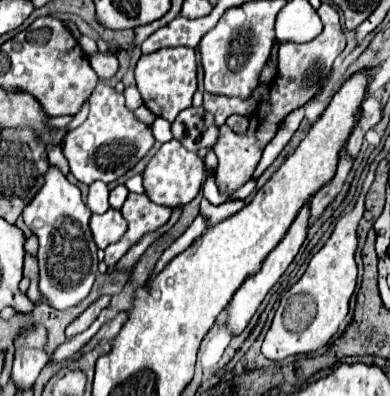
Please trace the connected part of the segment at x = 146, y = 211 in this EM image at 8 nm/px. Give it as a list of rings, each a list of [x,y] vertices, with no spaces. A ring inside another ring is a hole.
[[[142,192],[142,194],[130,194],[126,198],[126,202],[124,202],[124,208],[120,212],[122,212],[122,216],[128,222],[128,230],[122,236],[120,242],[110,244],[104,250],[106,252],[104,262],[108,266],[114,266],[136,242],[142,240],[142,236],[146,236],[146,234],[156,232],[158,228],[162,228],[168,222],[168,218],[172,214],[172,208],[154,204],[146,196],[146,192]]]

